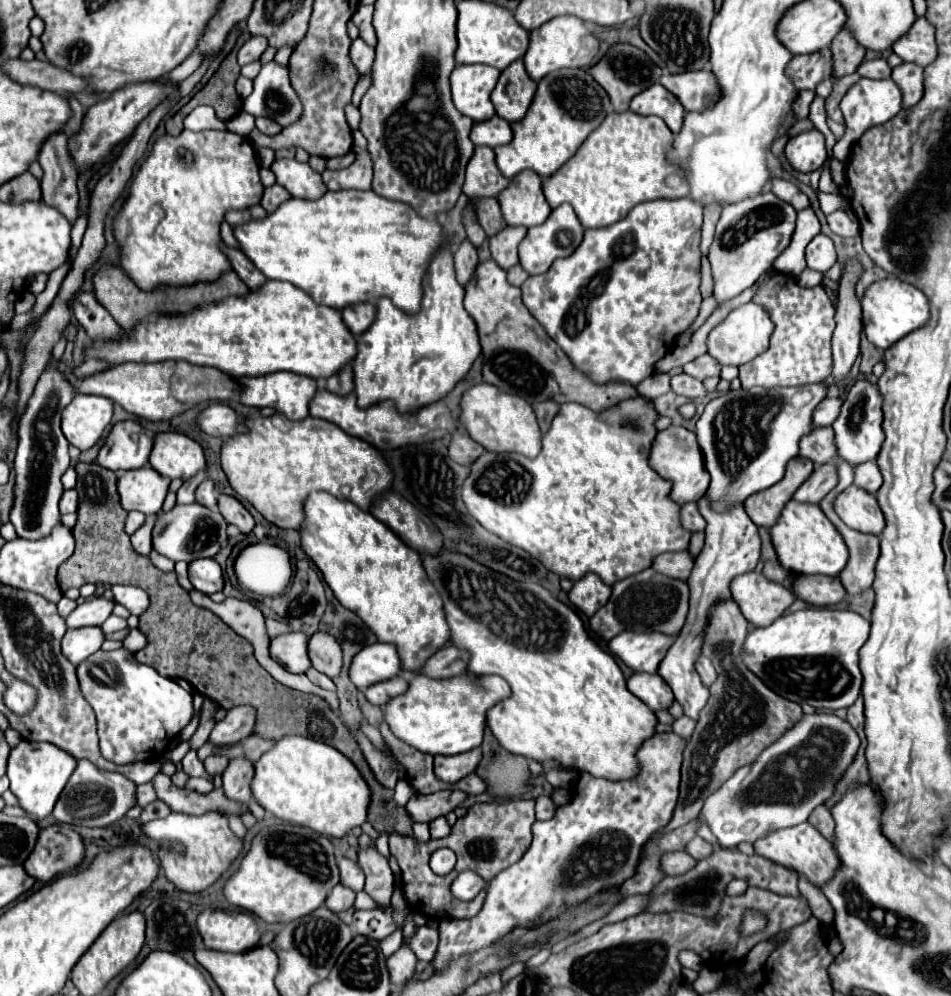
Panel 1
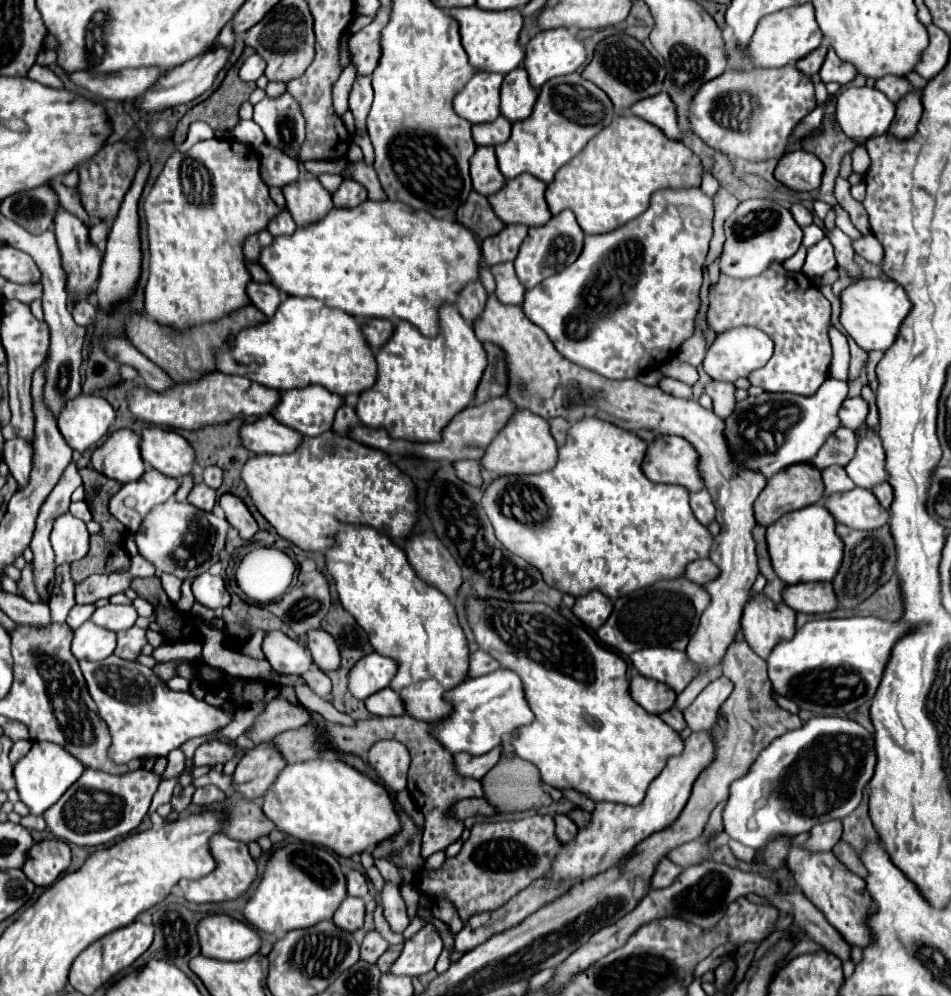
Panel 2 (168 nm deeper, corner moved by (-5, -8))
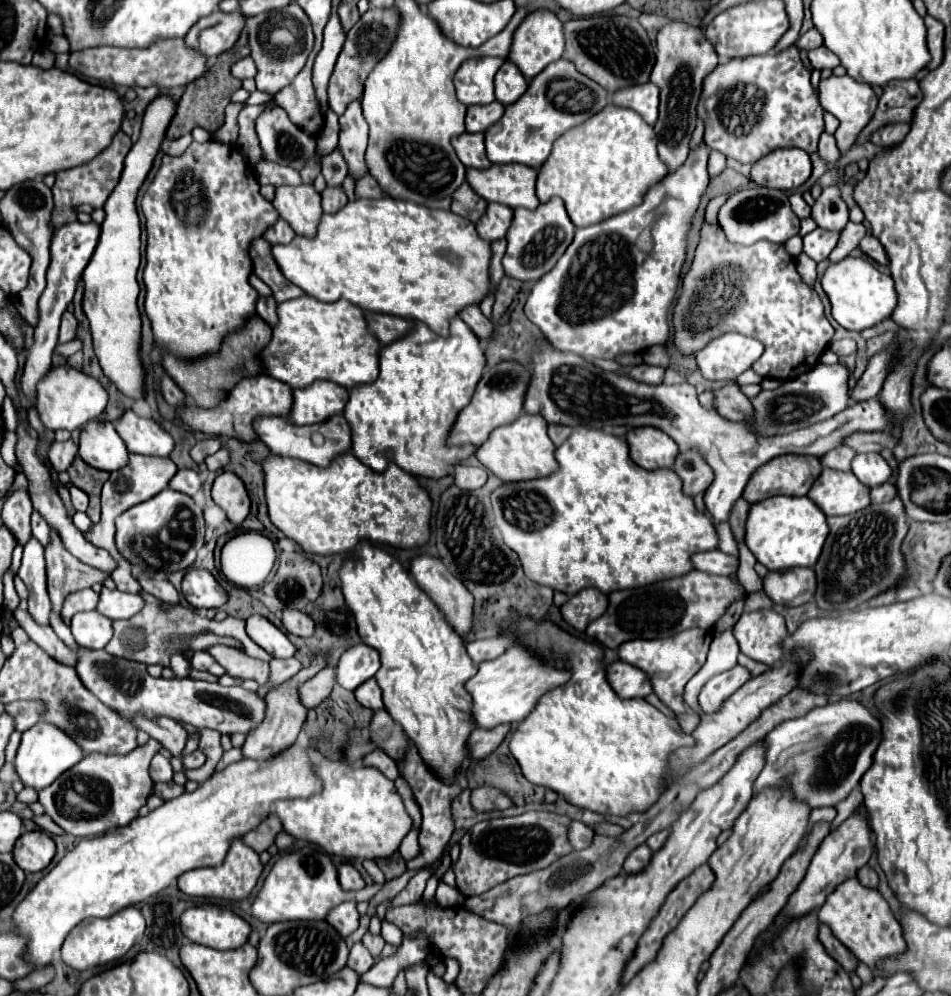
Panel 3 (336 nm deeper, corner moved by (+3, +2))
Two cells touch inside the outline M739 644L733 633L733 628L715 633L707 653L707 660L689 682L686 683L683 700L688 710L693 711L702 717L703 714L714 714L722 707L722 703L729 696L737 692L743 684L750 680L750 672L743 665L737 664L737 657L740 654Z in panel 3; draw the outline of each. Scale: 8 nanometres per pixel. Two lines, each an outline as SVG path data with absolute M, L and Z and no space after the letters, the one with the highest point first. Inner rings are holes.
M733 628L715 633L710 643L707 653L707 660L689 682L686 683L683 700L688 710L693 711L702 717L704 712L701 710L698 702L698 695L702 691L703 686L712 677L730 670L737 665L737 657L740 654L739 644L733 633Z
M741 664L734 665L730 670L712 677L698 695L701 710L705 714L716 713L722 707L722 703L746 684L750 677L750 672Z

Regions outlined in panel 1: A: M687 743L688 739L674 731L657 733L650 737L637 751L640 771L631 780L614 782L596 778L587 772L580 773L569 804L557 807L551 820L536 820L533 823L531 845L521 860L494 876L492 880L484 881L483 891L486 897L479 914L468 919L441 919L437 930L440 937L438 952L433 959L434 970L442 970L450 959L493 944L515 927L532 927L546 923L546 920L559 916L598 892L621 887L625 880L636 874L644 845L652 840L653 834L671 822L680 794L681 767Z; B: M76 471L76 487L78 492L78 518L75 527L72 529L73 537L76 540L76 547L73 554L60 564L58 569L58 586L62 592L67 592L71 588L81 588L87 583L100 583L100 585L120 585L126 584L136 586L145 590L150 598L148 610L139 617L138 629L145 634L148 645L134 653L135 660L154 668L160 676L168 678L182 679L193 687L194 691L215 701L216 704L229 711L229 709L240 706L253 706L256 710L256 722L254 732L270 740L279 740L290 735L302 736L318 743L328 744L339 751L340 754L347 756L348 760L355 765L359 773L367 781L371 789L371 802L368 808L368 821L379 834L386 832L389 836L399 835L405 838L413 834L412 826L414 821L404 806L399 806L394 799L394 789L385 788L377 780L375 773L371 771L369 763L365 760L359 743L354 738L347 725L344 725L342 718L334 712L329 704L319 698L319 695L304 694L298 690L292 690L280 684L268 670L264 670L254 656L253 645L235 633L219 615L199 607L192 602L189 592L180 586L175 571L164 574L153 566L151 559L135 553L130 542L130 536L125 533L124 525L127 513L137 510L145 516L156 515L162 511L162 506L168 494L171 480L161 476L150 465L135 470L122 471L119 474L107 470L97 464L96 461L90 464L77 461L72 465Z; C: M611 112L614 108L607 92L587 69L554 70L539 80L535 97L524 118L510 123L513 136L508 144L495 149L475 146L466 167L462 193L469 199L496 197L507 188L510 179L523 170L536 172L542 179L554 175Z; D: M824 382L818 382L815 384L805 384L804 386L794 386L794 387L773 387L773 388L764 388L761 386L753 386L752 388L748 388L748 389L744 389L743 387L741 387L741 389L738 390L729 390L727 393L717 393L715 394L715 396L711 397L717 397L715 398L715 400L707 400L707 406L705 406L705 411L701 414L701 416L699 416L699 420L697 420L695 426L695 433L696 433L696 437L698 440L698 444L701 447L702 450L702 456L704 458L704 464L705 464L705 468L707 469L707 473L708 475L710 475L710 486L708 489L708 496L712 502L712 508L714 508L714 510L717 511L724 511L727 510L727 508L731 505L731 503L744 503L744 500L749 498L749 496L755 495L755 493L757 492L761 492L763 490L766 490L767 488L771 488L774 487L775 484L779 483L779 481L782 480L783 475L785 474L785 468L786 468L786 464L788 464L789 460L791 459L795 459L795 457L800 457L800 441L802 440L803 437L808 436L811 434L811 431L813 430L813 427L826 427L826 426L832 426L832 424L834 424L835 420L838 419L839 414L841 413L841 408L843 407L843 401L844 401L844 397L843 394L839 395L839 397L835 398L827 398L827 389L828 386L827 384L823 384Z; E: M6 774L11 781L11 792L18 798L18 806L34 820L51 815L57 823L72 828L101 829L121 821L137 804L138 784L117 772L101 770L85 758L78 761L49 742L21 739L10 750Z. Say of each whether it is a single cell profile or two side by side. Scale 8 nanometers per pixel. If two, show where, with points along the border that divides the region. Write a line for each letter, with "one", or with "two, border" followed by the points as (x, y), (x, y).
A: one
B: two, border (118, 474), (115, 485), (116, 491), (120, 505), (127, 512)
C: two, border (494, 149), (496, 166), (505, 176), (510, 178)
D: two, border (825, 396), (813, 410), (811, 421), (814, 426)
E: two, border (78, 761), (54, 802), (51, 814)

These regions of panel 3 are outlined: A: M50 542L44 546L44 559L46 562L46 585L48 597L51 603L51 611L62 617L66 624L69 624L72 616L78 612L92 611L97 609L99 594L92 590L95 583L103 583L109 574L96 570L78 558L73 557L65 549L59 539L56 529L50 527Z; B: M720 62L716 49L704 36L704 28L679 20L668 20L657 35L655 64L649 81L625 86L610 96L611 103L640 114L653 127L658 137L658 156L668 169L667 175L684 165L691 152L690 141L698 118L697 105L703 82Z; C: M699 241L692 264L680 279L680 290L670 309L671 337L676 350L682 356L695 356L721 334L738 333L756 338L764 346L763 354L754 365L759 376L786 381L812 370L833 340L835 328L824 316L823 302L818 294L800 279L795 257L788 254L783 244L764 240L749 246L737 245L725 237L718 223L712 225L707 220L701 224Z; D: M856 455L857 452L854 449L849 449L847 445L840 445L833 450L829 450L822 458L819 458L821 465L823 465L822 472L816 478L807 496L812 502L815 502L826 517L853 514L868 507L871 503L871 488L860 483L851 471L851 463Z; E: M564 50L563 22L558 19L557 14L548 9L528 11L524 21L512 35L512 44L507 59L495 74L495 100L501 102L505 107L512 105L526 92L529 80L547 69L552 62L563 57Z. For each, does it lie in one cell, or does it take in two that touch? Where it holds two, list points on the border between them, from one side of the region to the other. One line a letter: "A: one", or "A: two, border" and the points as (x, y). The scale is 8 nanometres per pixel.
A: two, border (91, 587), (83, 587), (72, 591), (64, 599), (60, 615)
B: two, border (649, 81), (658, 89), (658, 114), (653, 127)
C: one
D: two, border (823, 467), (837, 469), (850, 471)
E: two, border (507, 59), (512, 61), (528, 80)

